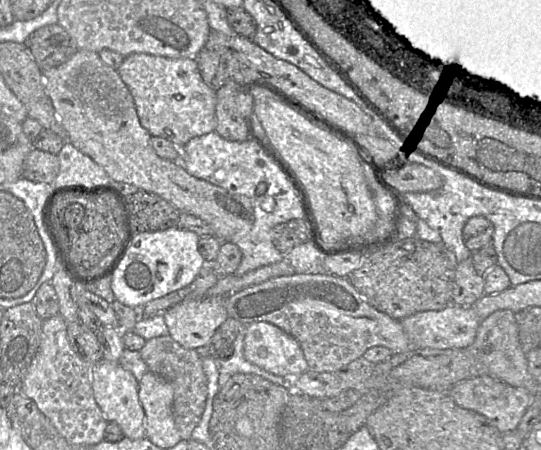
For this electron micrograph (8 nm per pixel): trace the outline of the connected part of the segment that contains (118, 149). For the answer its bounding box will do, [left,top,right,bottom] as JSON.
[43,49,254,242]

